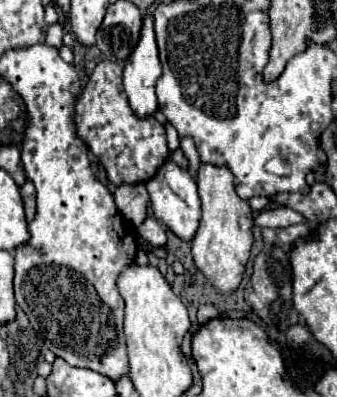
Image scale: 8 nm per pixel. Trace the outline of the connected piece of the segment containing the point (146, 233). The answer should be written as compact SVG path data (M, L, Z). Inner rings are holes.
M146 217L142 221L142 225L138 227L138 233L140 233L140 237L144 241L148 241L154 247L166 243L166 231L164 231L164 227L154 217Z

